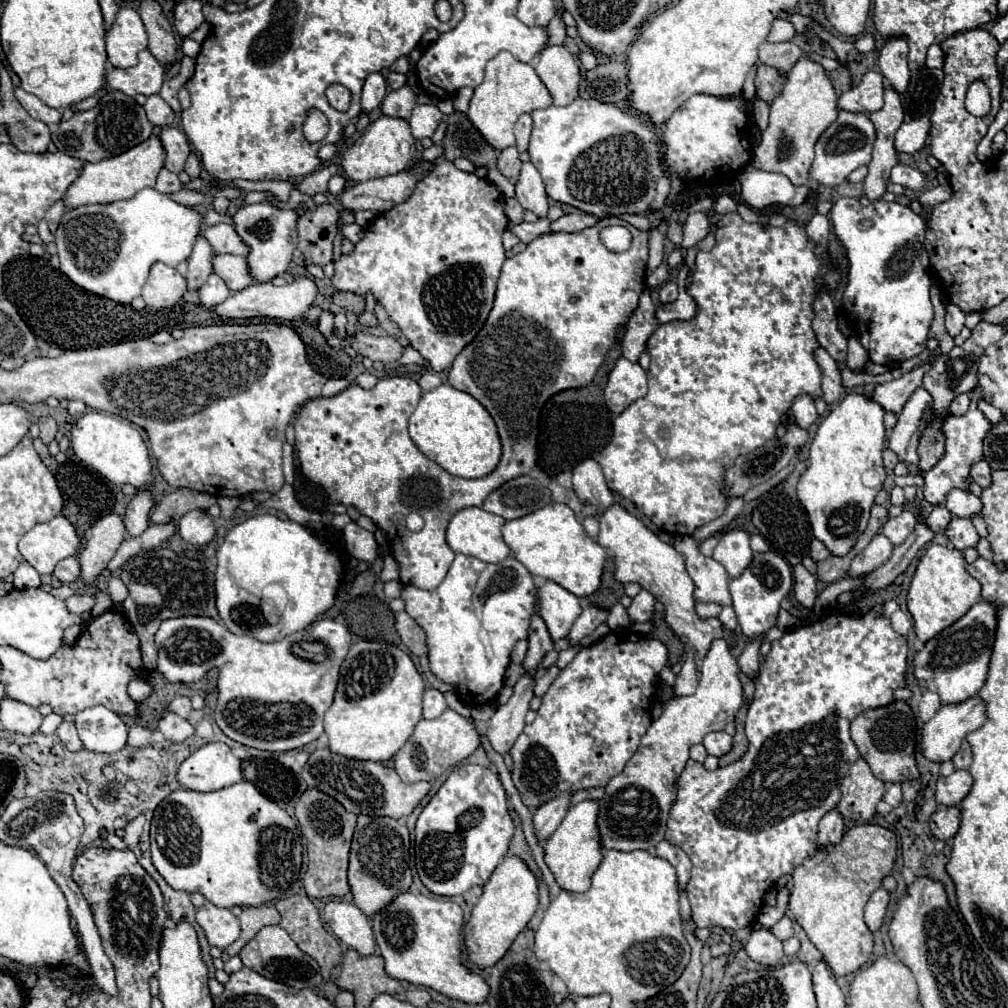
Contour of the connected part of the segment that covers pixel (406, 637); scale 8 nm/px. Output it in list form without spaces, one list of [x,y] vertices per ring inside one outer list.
[[[398,612],[396,614],[396,630],[400,640],[406,644],[406,648],[416,654],[416,656],[424,656],[426,654],[426,642],[424,642],[424,632],[420,626],[416,626],[416,622],[412,622],[412,618],[406,612]]]

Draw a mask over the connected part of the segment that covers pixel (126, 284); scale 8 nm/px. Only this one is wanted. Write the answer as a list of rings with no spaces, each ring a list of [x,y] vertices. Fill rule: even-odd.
[[[144,188],[128,200],[66,210],[62,222],[56,230],[60,270],[88,292],[130,304],[142,294],[154,262],[164,262],[174,268],[190,256],[202,216],[188,206],[176,204],[168,194]]]

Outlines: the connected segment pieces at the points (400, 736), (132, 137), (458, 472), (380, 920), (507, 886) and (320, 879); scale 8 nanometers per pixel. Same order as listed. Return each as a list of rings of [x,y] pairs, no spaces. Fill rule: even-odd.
[[[360,640],[352,644],[340,668],[334,702],[324,716],[328,748],[352,760],[392,760],[422,718],[422,692],[424,680],[406,652],[386,642]]]
[[[106,92],[100,102],[86,110],[76,112],[70,120],[60,122],[52,134],[54,146],[82,162],[100,162],[114,158],[132,146],[144,142],[152,134],[152,124],[148,122],[144,108],[130,96],[124,96],[120,92]]]
[[[442,384],[420,398],[410,416],[410,438],[428,460],[460,478],[484,478],[492,474],[502,456],[500,436],[488,410],[476,398],[450,384]]]
[[[410,892],[398,894],[388,906],[372,916],[372,930],[380,954],[386,960],[386,974],[396,980],[432,988],[454,1000],[470,1004],[484,1002],[488,984],[478,974],[468,978],[468,968],[460,960],[462,924],[462,908],[456,902],[422,894],[414,896]]]
[[[504,856],[484,886],[470,920],[464,926],[464,946],[468,960],[478,968],[492,968],[526,928],[538,906],[538,882],[528,866],[516,856]]]
[[[310,788],[300,796],[296,804],[296,818],[300,822],[304,838],[308,840],[308,870],[304,876],[306,894],[312,898],[344,898],[350,892],[346,870],[350,842],[356,827],[356,814],[348,812],[332,796]]]

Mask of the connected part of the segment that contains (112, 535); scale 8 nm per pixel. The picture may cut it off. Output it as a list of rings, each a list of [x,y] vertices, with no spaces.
[[[114,512],[106,514],[92,526],[86,546],[80,552],[82,578],[86,584],[92,584],[98,578],[98,574],[106,568],[108,560],[114,556],[124,538],[126,538],[126,526],[122,522],[122,516]]]

